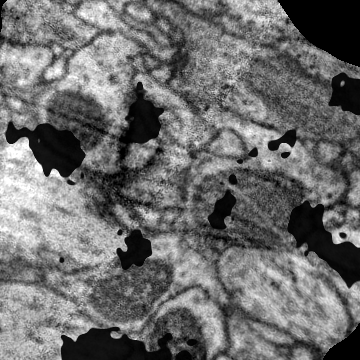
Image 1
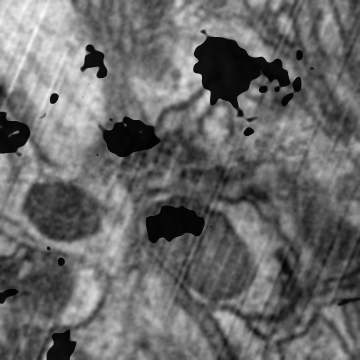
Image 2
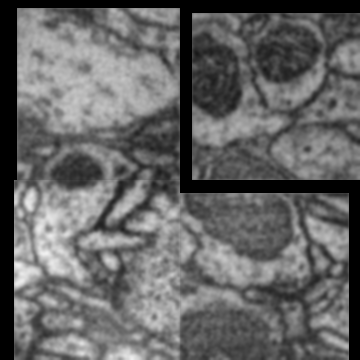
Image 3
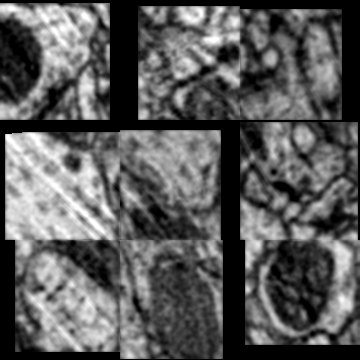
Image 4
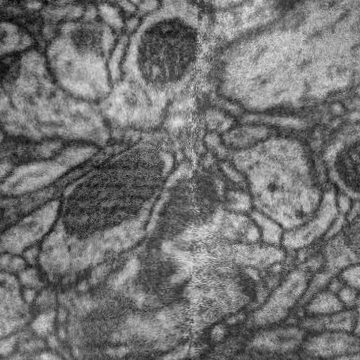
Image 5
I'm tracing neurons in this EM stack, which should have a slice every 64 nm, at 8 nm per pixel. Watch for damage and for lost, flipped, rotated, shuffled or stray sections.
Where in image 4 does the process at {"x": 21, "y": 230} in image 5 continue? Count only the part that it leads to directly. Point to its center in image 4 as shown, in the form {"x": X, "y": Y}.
{"x": 262, "y": 238}

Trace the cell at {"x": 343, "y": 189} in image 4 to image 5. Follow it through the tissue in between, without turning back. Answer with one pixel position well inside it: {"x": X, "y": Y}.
{"x": 0, "y": 311}

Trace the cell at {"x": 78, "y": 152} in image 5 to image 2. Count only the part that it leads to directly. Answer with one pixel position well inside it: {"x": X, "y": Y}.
{"x": 197, "y": 349}

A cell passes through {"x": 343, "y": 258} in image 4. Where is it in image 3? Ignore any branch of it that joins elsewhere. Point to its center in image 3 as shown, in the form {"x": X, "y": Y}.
{"x": 290, "y": 60}

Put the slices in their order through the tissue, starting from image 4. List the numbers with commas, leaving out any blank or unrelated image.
4, 1, 3, 2, 5

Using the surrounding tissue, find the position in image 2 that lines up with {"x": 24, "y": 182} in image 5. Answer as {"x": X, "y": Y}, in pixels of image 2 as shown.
{"x": 189, "y": 341}

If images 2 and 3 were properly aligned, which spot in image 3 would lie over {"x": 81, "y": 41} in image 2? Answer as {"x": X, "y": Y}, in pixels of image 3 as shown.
{"x": 49, "y": 105}

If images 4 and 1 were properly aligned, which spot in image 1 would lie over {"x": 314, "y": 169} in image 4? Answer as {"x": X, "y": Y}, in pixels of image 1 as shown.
{"x": 357, "y": 165}

